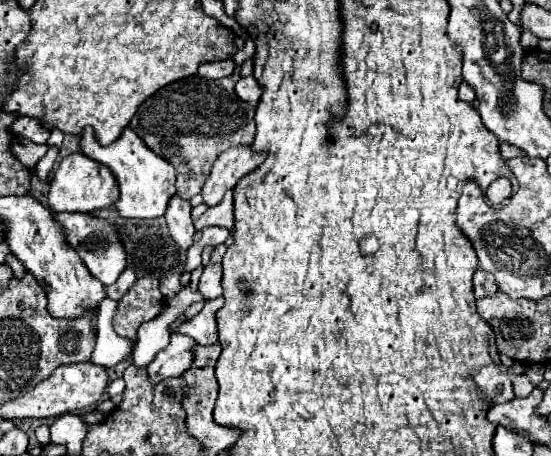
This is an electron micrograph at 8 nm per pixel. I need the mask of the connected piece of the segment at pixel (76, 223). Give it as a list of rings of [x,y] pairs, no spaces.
[[[54,214],[60,226],[64,226],[64,236],[68,246],[80,256],[84,266],[90,270],[94,278],[98,278],[104,286],[110,286],[118,280],[120,272],[126,268],[124,262],[124,246],[116,234],[116,228],[112,224],[106,224],[104,220],[90,216],[90,214]]]

